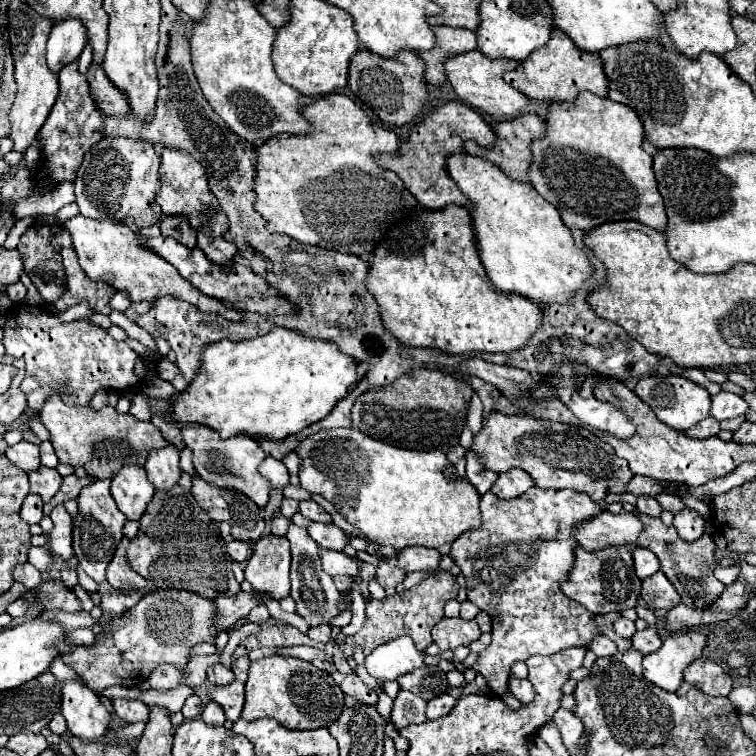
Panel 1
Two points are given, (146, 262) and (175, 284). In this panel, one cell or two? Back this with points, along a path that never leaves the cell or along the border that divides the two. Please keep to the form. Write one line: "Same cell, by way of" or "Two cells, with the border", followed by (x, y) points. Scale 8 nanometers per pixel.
Same cell, by way of (164, 268)

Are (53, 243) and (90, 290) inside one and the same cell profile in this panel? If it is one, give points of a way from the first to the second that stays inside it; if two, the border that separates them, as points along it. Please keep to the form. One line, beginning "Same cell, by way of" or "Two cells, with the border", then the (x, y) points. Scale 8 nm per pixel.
Two cells, with the border (50, 306), (52, 304), (55, 304), (60, 298), (62, 298), (63, 293), (66, 290), (66, 277), (62, 257), (60, 254), (61, 249), (72, 248)

